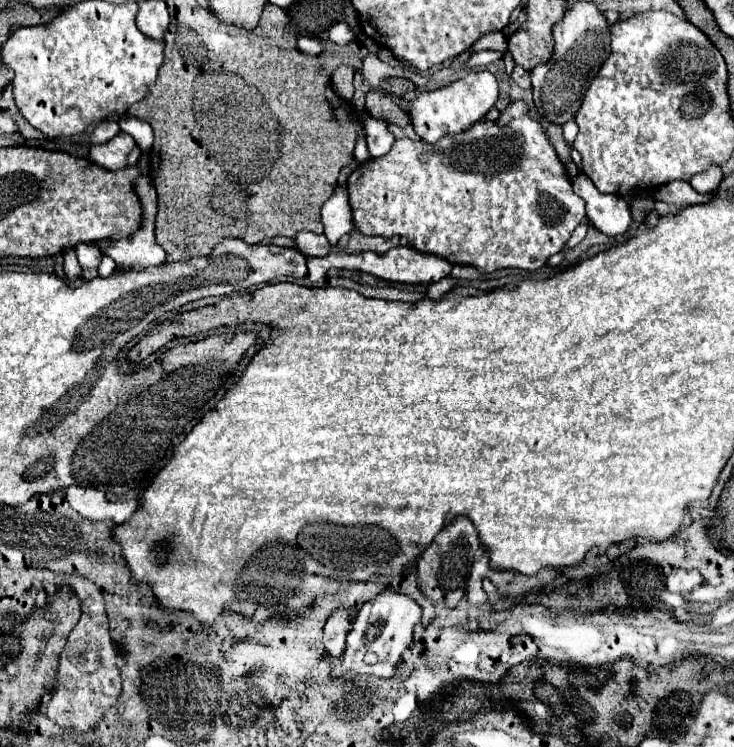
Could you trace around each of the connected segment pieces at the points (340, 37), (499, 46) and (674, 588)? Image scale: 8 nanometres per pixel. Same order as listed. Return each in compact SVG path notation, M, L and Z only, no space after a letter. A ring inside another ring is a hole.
M338 22L338 24L334 24L332 28L330 28L330 40L332 42L336 42L336 44L348 44L348 42L352 42L356 36L354 36L354 32L350 30L350 26L346 24L346 22Z
M496 32L496 34L486 34L484 38L480 38L480 40L472 46L472 50L484 50L484 48L504 52L504 50L506 50L506 38L504 38L504 34L500 34L500 32Z
M674 568L668 578L666 578L666 588L670 592L690 592L694 586L704 584L704 578L700 572L690 572L690 570L682 570L682 568Z

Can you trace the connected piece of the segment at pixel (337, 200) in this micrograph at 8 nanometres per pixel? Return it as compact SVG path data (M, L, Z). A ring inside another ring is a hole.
M338 186L332 198L322 206L322 224L324 224L324 236L332 246L336 246L338 240L352 230L352 214L346 186Z

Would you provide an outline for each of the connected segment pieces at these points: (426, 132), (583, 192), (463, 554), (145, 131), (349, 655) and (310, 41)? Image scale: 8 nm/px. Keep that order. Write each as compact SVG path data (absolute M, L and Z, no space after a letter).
M488 70L470 72L468 76L456 80L448 86L442 86L432 92L422 92L418 98L414 98L412 106L410 106L410 120L412 120L416 134L422 140L434 144L446 134L464 132L472 124L480 122L486 116L486 112L494 106L496 100L498 100L498 82L496 82L494 74Z
M584 174L572 178L574 192L586 202L586 216L592 226L608 236L624 234L630 226L630 208L628 202L620 196L608 196L596 190L594 182Z
M456 516L448 526L444 526L442 532L438 532L430 548L418 560L420 566L418 582L422 592L432 600L432 604L456 606L462 600L472 564L476 560L476 554L482 550L484 546L480 542L480 536L476 534L476 528L472 526L472 520L468 516Z
M124 114L124 116L118 120L118 124L120 124L122 132L130 134L130 136L136 140L136 144L138 144L140 150L142 150L142 154L148 154L148 152L150 152L152 142L154 142L154 132L152 132L152 128L150 128L148 122Z
M392 588L382 590L378 596L374 596L360 608L352 624L352 630L348 634L342 662L332 670L332 678L352 680L358 674L376 674L382 678L394 676L402 652L412 642L412 628L420 622L420 618L422 618L422 606L408 594Z
M300 36L298 38L298 50L304 56L318 56L322 52L322 44L316 38L310 36Z

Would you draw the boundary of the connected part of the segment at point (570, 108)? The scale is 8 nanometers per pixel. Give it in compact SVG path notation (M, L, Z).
M576 2L570 10L566 10L562 22L554 26L552 34L554 54L546 64L540 64L532 70L532 92L538 114L550 124L564 126L568 120L574 120L590 80L608 58L610 26L592 2Z

